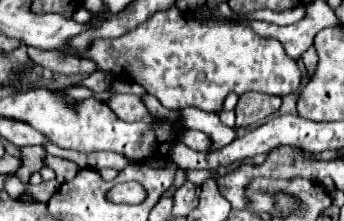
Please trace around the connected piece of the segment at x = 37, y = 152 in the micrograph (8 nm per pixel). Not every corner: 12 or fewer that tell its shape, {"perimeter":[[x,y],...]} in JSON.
{"perimeter":[[24,147],[16,177],[26,185],[44,167],[44,147]]}

